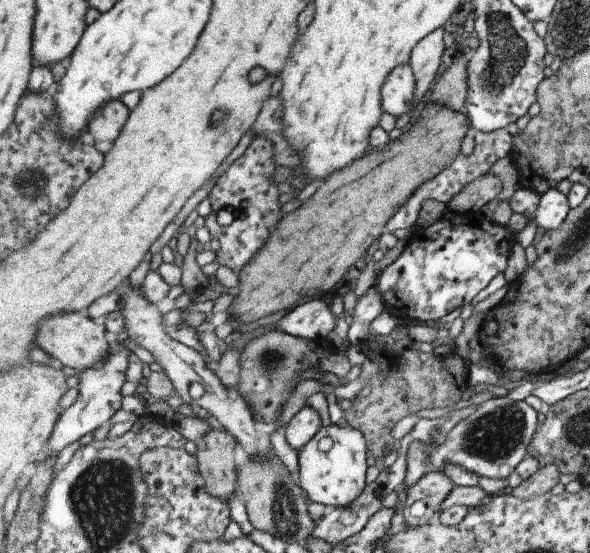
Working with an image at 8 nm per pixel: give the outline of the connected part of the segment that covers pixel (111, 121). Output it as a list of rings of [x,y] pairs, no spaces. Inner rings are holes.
[[[112,101],[94,117],[94,121],[90,123],[90,133],[96,137],[98,143],[116,141],[128,117],[130,117],[130,109],[122,101]]]

